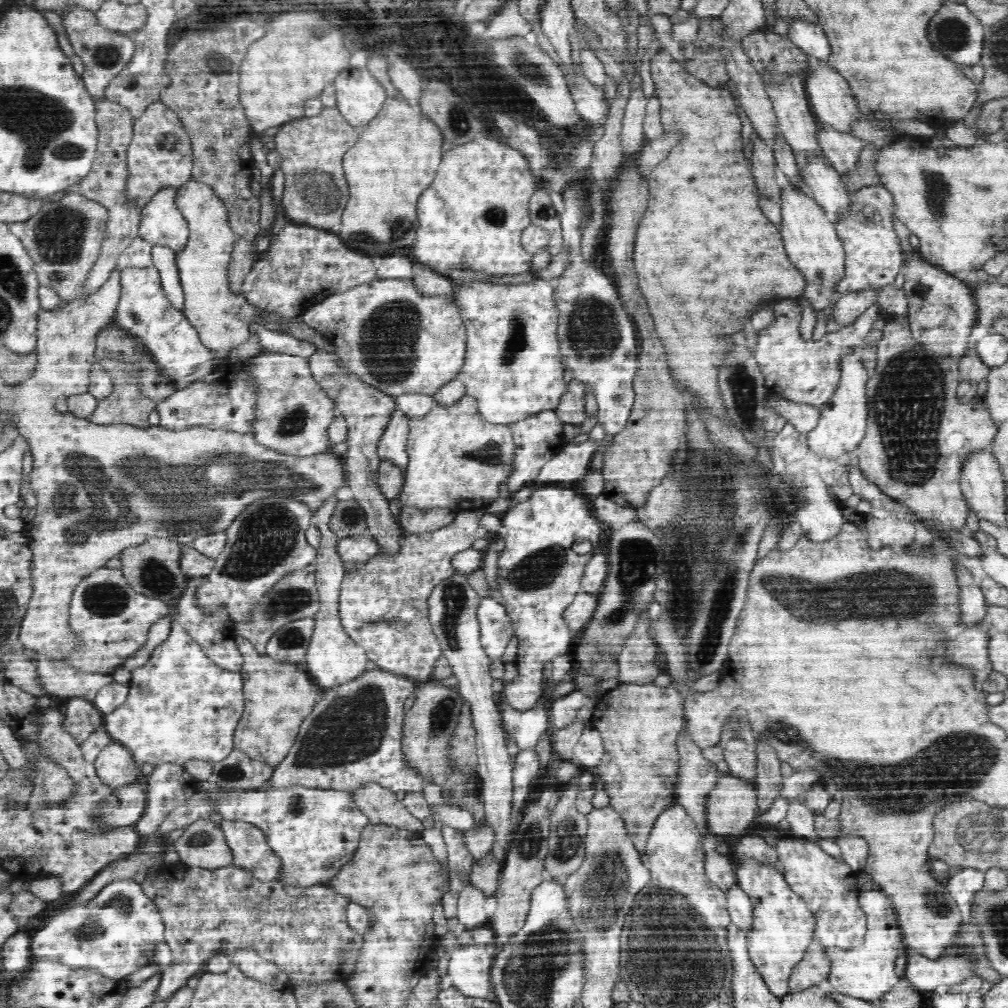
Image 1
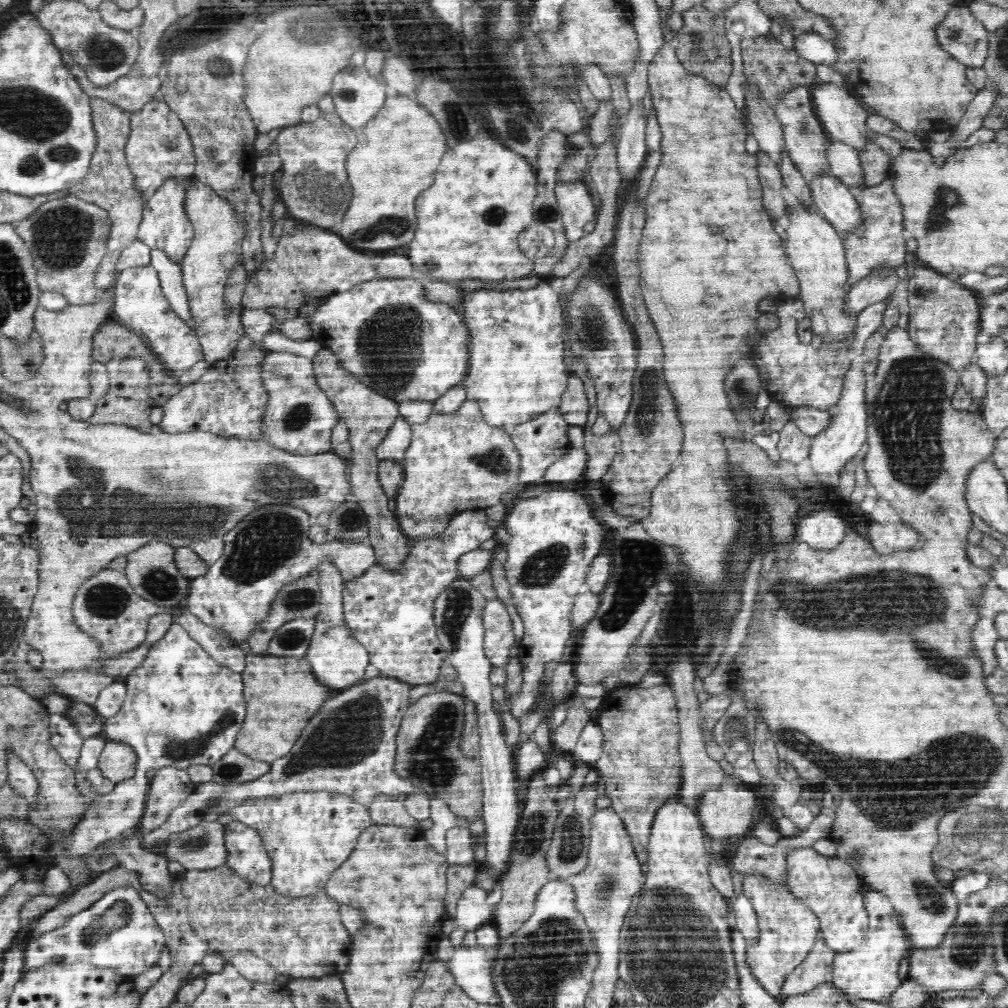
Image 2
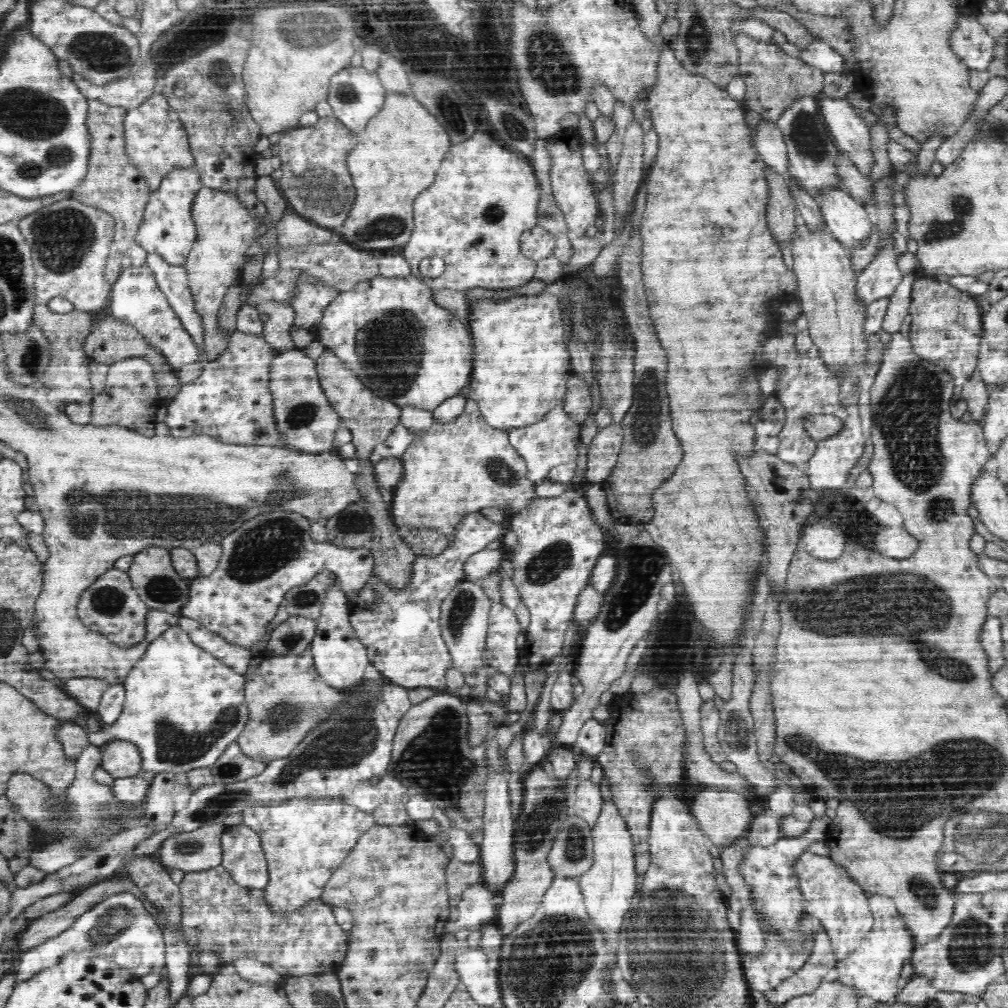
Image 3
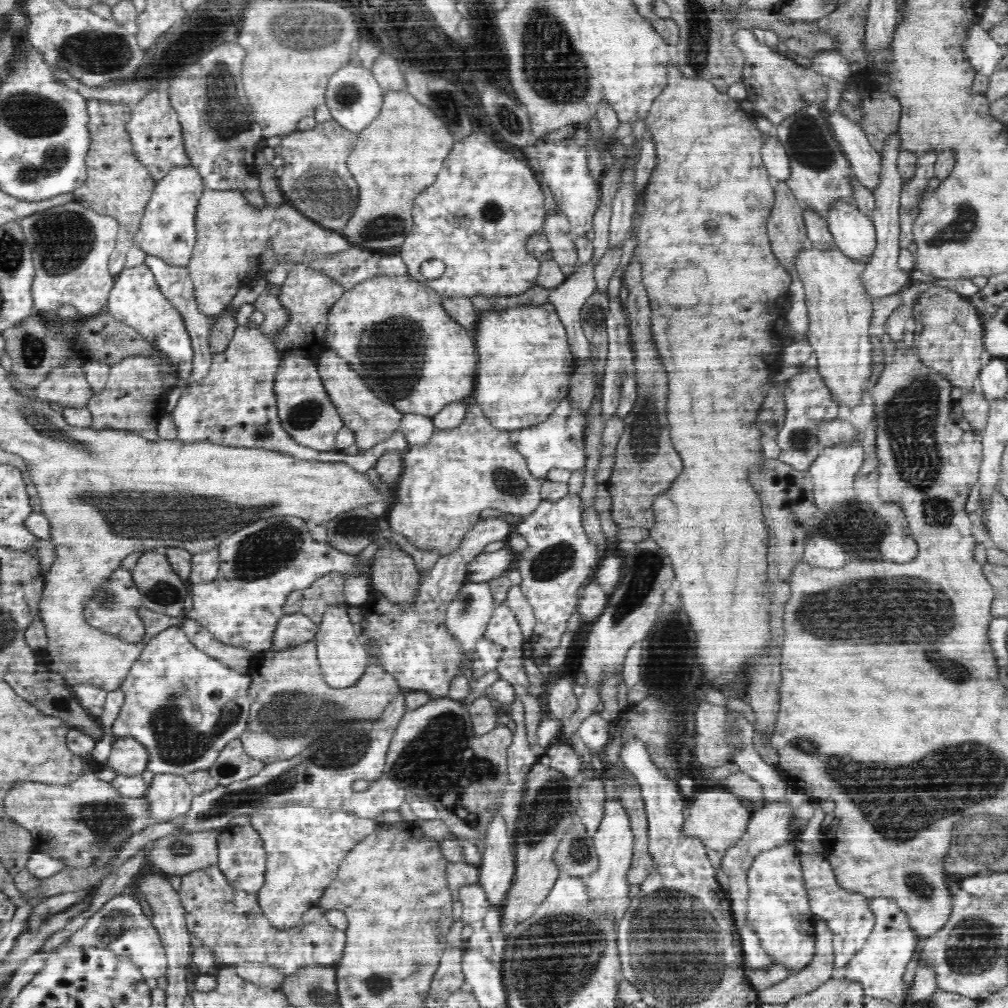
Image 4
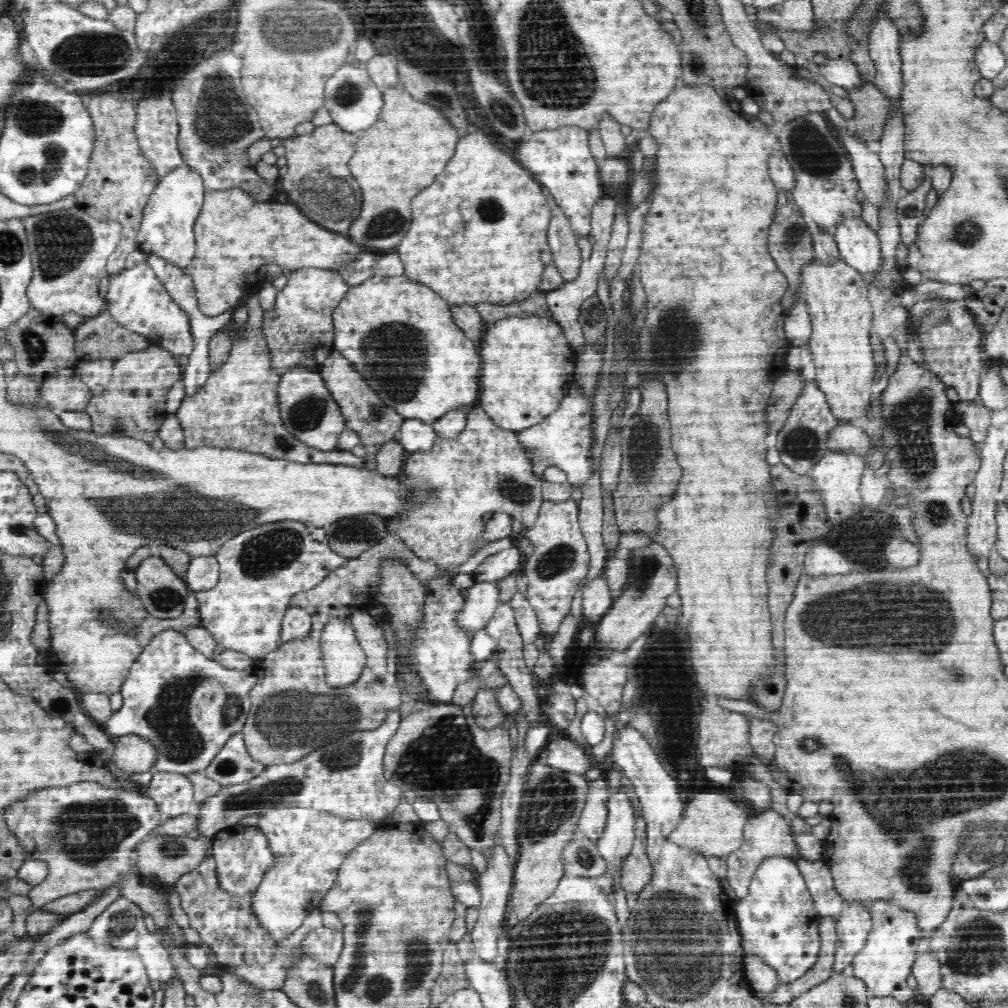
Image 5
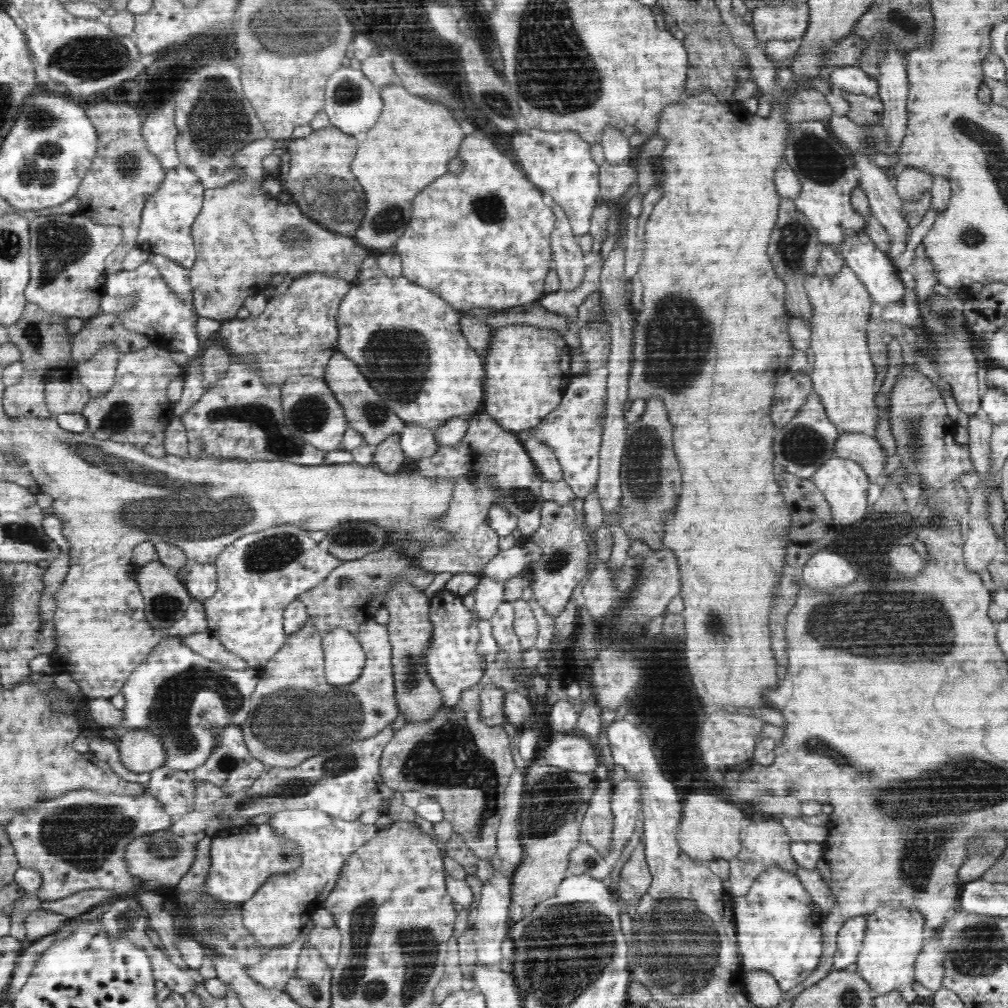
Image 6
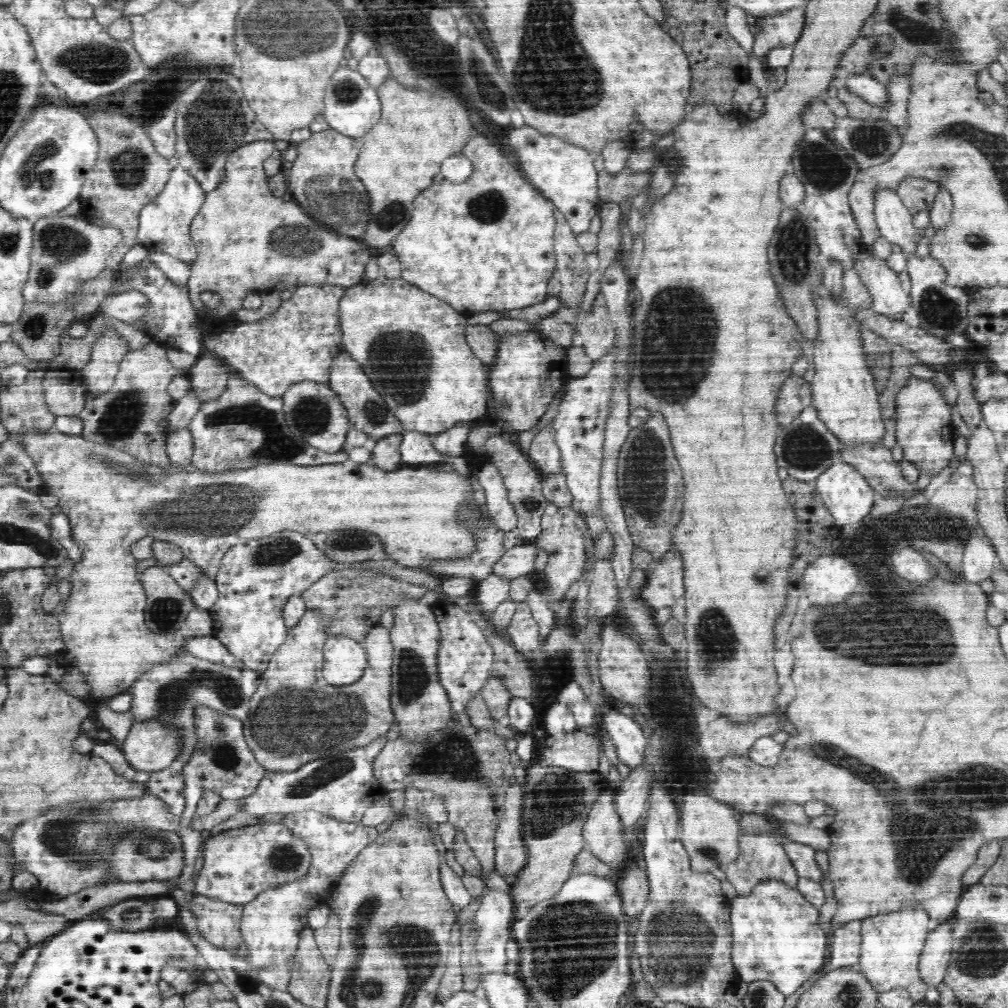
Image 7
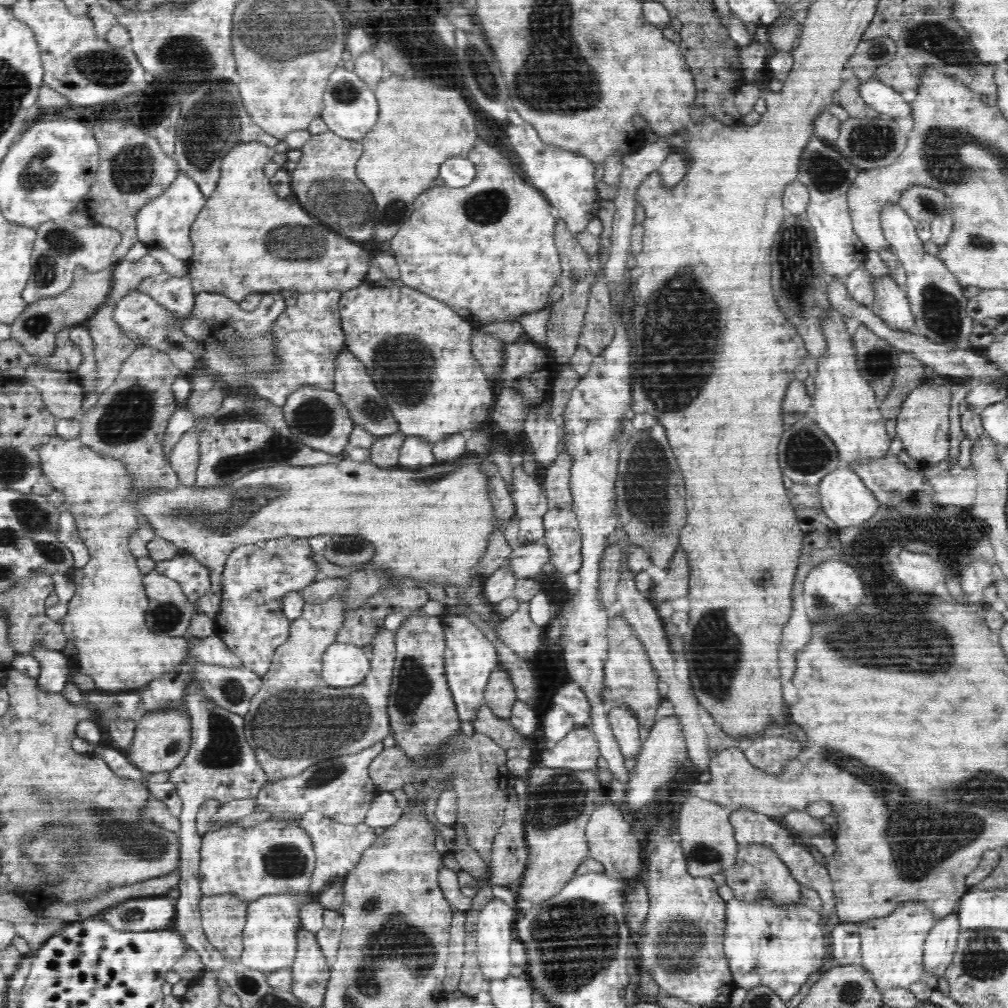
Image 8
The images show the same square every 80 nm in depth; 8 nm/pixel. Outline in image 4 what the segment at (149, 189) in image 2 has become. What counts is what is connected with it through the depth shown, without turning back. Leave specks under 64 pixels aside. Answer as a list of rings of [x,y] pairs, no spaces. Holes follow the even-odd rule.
[[[150,90],[134,104],[130,112],[130,120],[126,122],[126,131],[132,139],[134,155],[140,159],[142,165],[146,166],[154,178],[154,182],[165,177],[176,165],[191,164],[184,150],[182,127],[177,112],[172,107],[169,94],[166,94],[166,91]]]

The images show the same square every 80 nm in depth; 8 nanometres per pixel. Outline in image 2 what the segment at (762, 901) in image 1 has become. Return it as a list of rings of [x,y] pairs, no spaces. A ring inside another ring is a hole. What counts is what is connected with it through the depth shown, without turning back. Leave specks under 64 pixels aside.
[[[761,874],[743,876],[744,894],[752,901],[760,932],[758,940],[748,946],[746,964],[758,984],[772,996],[780,994],[782,985],[793,974],[794,969],[800,966],[820,933],[820,921],[803,900],[794,896],[788,886],[772,882]]]

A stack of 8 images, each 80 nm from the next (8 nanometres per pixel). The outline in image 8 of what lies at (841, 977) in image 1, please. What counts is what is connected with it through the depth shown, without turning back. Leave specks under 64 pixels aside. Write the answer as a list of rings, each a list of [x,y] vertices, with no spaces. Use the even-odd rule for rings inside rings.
[[[908,902],[906,906],[898,906],[882,918],[871,918],[858,923],[862,947],[861,964],[871,974],[878,989],[883,991],[890,987],[904,987],[914,993],[920,1002],[928,1002],[939,983],[939,978],[929,974],[922,965],[925,940],[934,922],[934,914],[930,914],[930,909],[922,902]]]

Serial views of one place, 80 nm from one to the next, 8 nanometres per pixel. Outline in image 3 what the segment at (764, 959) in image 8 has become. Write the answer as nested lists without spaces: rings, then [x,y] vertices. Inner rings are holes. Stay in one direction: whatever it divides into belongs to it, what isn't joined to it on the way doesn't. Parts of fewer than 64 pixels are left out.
[[[827,815],[822,818],[814,818],[811,825],[798,838],[786,838],[782,836],[776,844],[770,847],[748,848],[748,852],[744,854],[742,864],[738,864],[738,871],[744,877],[745,883],[749,886],[751,892],[751,907],[755,915],[765,918],[767,928],[773,930],[773,934],[781,936],[783,940],[793,942],[793,946],[798,948],[802,946],[804,937],[800,931],[800,918],[805,914],[804,897],[800,891],[800,881],[794,871],[794,862],[804,851],[808,850],[813,843],[826,840],[827,832],[833,828],[833,820]]]

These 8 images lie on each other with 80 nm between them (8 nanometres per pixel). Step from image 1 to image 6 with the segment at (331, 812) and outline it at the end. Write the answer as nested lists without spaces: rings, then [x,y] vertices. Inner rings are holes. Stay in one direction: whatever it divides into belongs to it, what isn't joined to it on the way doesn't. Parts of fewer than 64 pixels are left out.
[[[318,809],[280,810],[272,816],[267,824],[275,828],[275,835],[280,839],[297,844],[303,862],[294,872],[272,874],[240,908],[244,925],[261,943],[261,948],[268,951],[290,944],[299,937],[311,914],[322,909],[323,899],[334,890],[346,860],[379,832],[375,824],[366,824],[359,819],[345,821]]]

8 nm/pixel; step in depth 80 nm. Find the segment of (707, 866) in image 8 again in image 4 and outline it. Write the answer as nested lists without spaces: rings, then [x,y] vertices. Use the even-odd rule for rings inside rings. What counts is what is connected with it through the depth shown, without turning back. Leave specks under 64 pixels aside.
[[[710,788],[710,790],[700,792],[690,804],[687,813],[686,820],[681,826],[682,835],[700,839],[704,847],[721,854],[741,840],[747,830],[750,817],[753,815],[742,805],[737,795],[730,794],[730,791],[726,789],[720,790],[720,788]]]

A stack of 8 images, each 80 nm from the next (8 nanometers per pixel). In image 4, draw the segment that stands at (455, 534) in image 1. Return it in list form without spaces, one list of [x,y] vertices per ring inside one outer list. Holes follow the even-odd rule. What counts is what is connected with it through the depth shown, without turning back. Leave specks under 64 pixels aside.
[[[504,516],[479,518],[450,555],[440,557],[433,567],[427,567],[419,573],[418,596],[408,608],[400,608],[373,590],[373,599],[360,606],[365,613],[363,630],[366,638],[377,645],[377,648],[367,648],[370,656],[377,656],[380,667],[394,676],[403,690],[424,691],[432,699],[447,698],[450,682],[460,674],[468,674],[461,666],[458,644],[446,630],[446,610],[466,580],[466,565],[490,542],[507,540],[510,534],[510,525]]]

